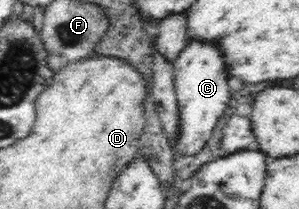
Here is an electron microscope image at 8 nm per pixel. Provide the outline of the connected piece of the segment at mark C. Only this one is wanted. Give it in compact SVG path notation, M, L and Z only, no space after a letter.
M191 40L179 52L174 61L175 95L179 101L178 120L179 134L177 140L169 142L174 158L195 156L212 137L219 117L229 107L229 75L225 65L224 54L214 42Z

